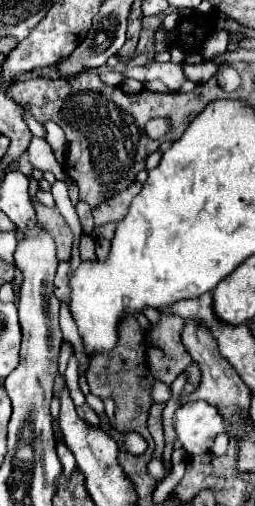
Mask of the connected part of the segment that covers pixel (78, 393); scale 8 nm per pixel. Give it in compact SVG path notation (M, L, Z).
M73 354L69 365L65 371L65 381L67 381L67 386L69 391L71 391L71 397L75 401L75 405L83 405L85 403L85 395L83 395L79 382L78 382L78 361Z

